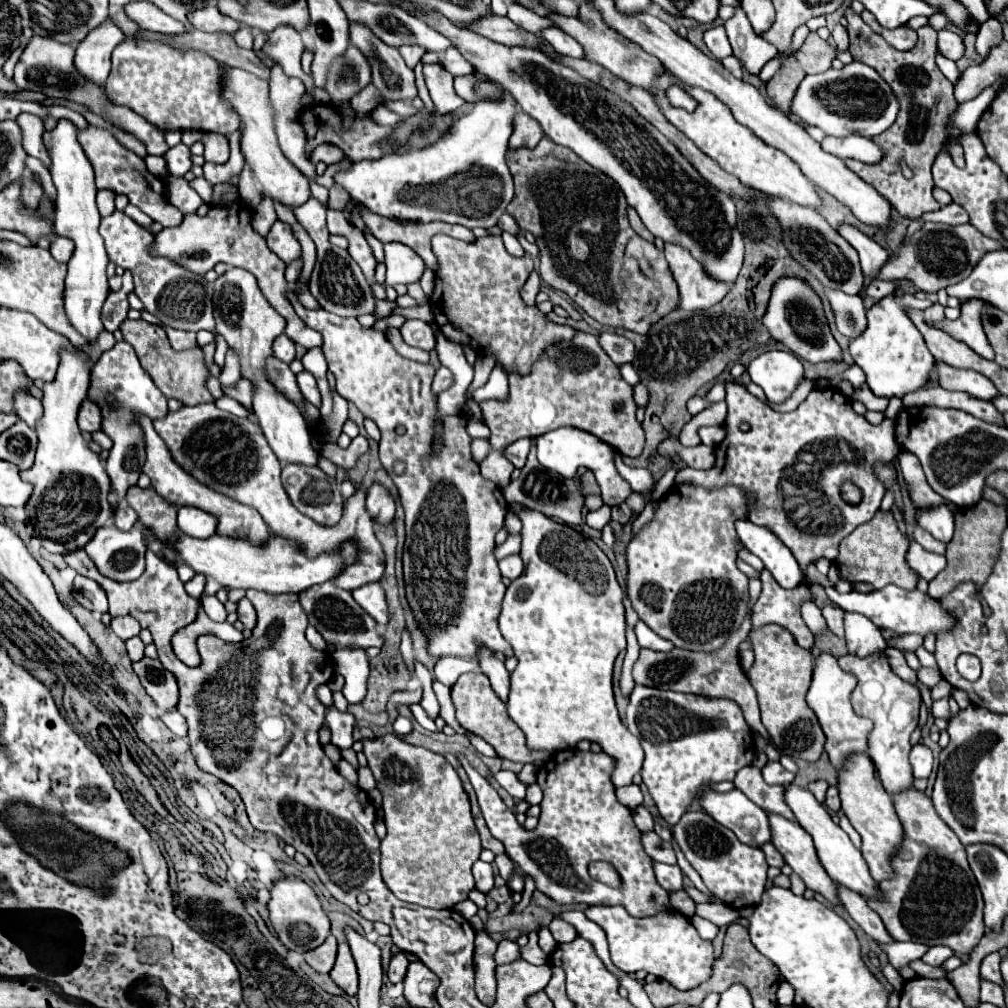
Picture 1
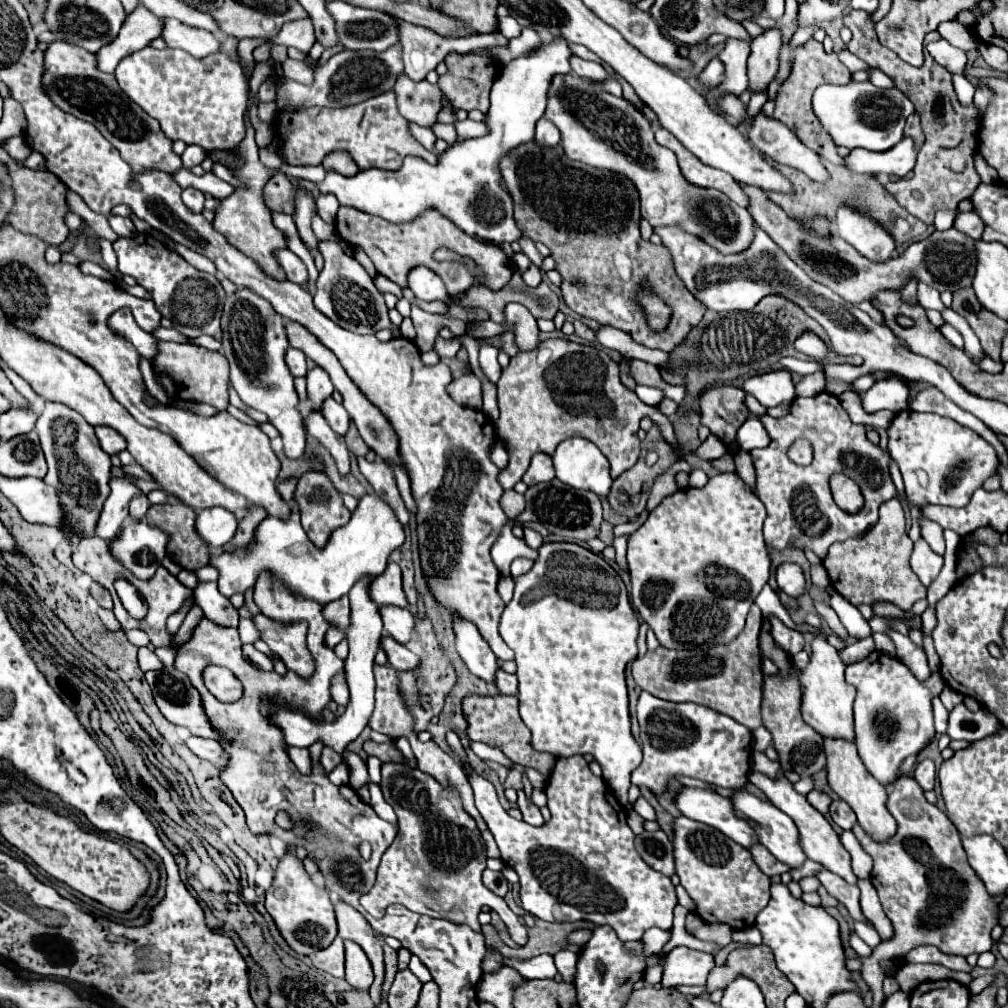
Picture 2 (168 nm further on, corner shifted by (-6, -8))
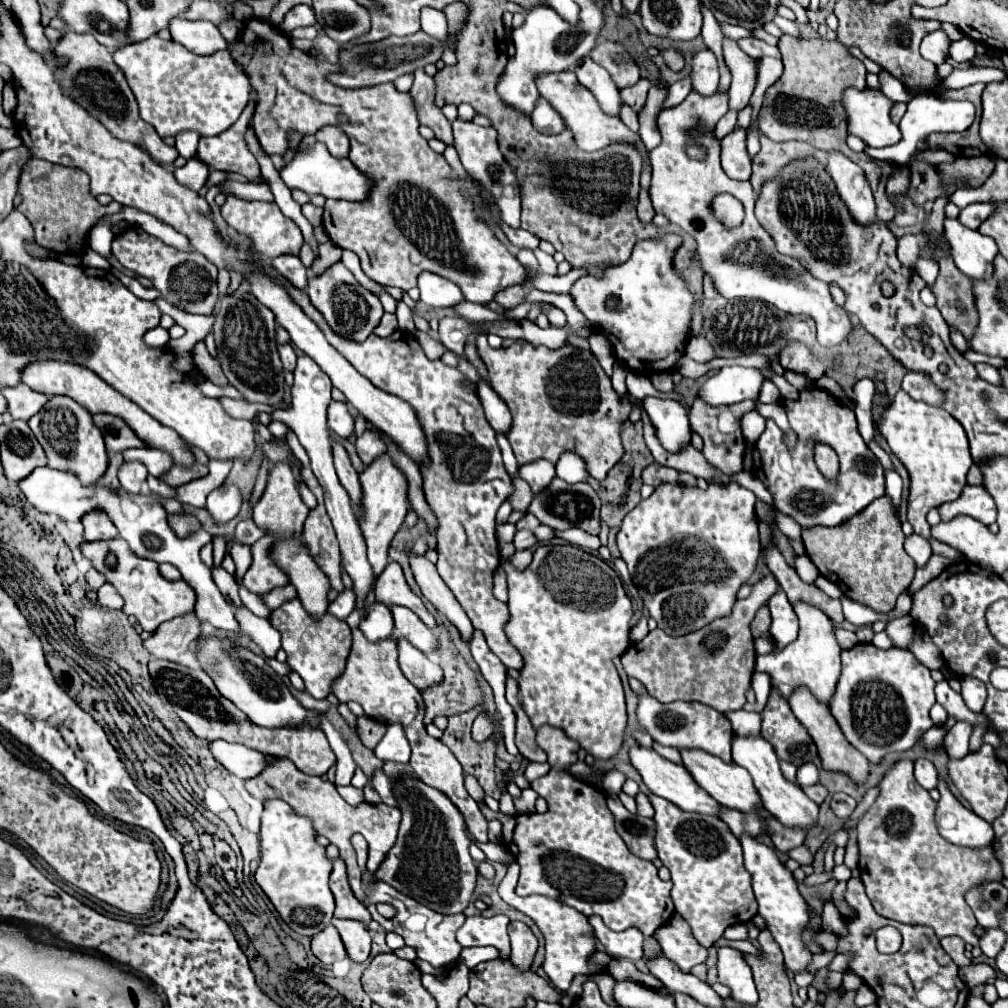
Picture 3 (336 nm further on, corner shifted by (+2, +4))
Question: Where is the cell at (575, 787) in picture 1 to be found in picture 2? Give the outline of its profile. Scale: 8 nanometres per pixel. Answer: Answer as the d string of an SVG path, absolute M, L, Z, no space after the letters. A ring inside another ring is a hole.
M583 755L559 757L553 773L547 779L545 793L551 811L551 819L541 827L531 827L513 819L499 803L495 787L483 779L475 769L469 767L469 783L475 791L475 805L485 819L489 831L493 833L501 859L505 865L513 867L521 883L521 907L545 921L591 921L595 925L609 925L615 929L621 941L641 939L651 927L671 929L673 907L677 905L677 895L671 879L657 873L643 863L635 849L635 833L627 825L627 809L609 791L605 781L591 773Z

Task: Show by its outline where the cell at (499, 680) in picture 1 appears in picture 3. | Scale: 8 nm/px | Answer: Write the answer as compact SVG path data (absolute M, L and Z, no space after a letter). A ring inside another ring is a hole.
M411 549L407 551L407 555L421 593L459 629L461 637L469 641L473 635L473 625L457 599L453 599L453 593L445 587L445 581L439 577L435 565L425 555L415 555Z

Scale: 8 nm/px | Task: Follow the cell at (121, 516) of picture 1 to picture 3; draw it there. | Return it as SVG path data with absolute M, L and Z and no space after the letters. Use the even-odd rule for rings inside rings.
M123 461L119 467L121 487L129 493L139 493L143 481L147 479L147 467L141 461Z

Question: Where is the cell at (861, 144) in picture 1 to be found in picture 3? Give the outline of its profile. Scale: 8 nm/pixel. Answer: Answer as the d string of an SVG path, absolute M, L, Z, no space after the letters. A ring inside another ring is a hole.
M921 93L921 95L913 97L913 101L909 103L909 113L905 113L901 123L899 123L899 129L903 133L901 143L897 143L893 147L885 147L885 149L867 147L865 153L871 155L873 159L881 159L881 161L889 159L891 163L903 165L917 151L917 141L919 139L925 139L929 133L935 133L935 131L945 131L945 133L967 131L971 127L973 119L975 119L975 105L973 103L969 103L969 101L953 101L953 99L939 99L937 95Z

